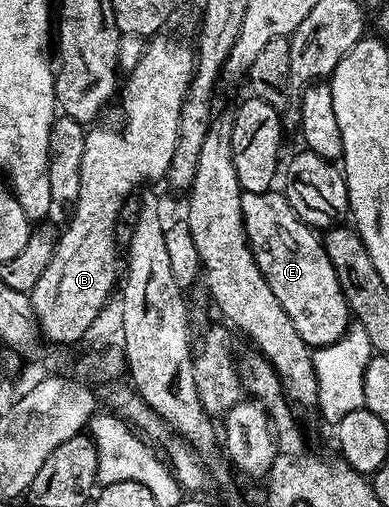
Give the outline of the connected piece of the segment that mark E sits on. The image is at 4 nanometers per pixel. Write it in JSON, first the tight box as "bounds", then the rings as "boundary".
{"bounds":[242,188,351,346],"boundary":[[[271,188],[264,192],[243,193],[242,219],[246,243],[250,245],[264,280],[288,314],[292,327],[307,346],[327,346],[340,340],[351,329],[350,306],[340,288],[332,260],[328,260],[323,239],[302,223],[298,213],[288,204],[285,193],[278,191],[277,194],[276,191]]]}

